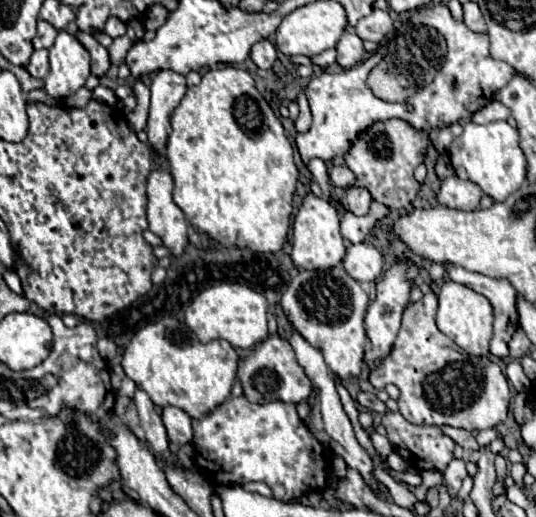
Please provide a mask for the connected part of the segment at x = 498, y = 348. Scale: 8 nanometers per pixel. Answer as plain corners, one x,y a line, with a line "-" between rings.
462,266
448,268
448,276
450,280
464,284
488,298
494,308
494,338
490,342
490,352
498,358
508,358
508,342
518,328
514,286
506,278
490,278
484,274
468,272

